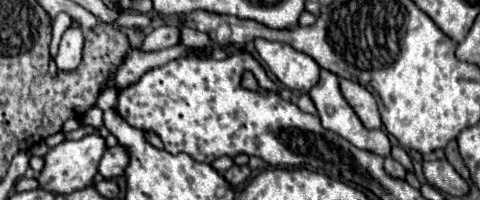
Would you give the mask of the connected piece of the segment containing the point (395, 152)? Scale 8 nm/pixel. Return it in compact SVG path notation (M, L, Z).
M394 146L392 148L392 158L394 160L398 160L408 172L414 172L414 166L412 166L412 160L410 160L410 156L406 154L406 150L404 148L400 148L400 146Z

